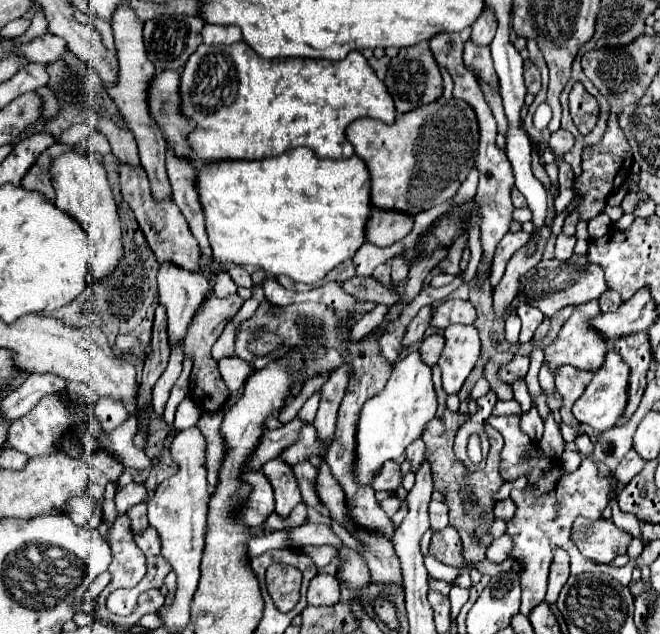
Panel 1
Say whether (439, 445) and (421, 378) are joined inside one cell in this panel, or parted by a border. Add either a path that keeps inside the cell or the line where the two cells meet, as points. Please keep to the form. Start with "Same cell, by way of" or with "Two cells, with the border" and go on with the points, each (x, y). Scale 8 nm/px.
Two cells, with the border (421, 439), (424, 429), (427, 429), (428, 423), (436, 417), (437, 413), (438, 400), (436, 388), (432, 380), (432, 366)

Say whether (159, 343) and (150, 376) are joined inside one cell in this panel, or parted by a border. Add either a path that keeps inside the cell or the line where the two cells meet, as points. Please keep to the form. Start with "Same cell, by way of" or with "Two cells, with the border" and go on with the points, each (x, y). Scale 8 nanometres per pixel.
Same cell, by way of (155, 360)

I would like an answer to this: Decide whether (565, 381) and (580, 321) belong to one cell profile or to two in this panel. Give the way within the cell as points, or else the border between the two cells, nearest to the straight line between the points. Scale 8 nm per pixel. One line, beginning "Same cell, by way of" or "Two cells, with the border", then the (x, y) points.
Two cells, with the border (554, 374), (561, 366), (567, 364), (573, 365), (578, 369), (595, 372)

